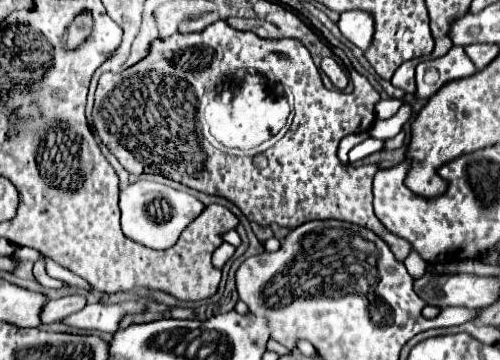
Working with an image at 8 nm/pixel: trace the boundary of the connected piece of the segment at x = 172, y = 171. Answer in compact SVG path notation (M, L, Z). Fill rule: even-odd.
M221 20L199 34L175 34L157 40L151 54L137 64L141 70L131 66L121 74L109 72L101 76L91 110L97 136L129 174L161 174L193 190L223 196L241 208L247 220L255 220L259 226L275 222L295 228L303 222L325 218L361 224L381 236L395 258L403 262L411 252L409 242L389 234L373 214L372 184L377 168L341 166L337 158L337 146L343 136L367 132L372 126L379 94L352 67L340 48L331 50L350 71L354 85L351 94L323 86L311 54L297 39L259 38L253 32L233 30ZM262 60L269 60L273 70L279 68L279 82L289 86L295 96L291 128L273 148L263 152L267 164L257 162L259 156L231 156L213 148L203 138L197 118L199 96L215 88L233 70L262 70Z

